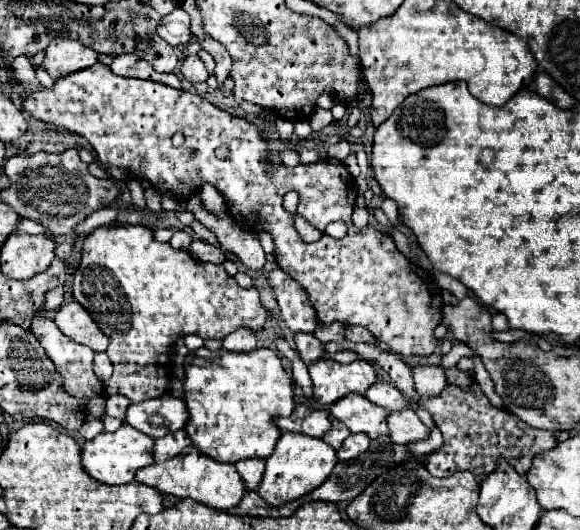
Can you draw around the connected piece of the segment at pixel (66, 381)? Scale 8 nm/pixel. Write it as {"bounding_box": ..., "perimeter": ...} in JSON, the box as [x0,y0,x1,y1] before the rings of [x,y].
{"bounding_box":[31,316,105,400],"perimeter":[[[35,316],[33,324],[31,324],[31,332],[37,336],[37,340],[45,348],[47,356],[57,366],[57,372],[63,378],[63,388],[65,388],[65,392],[69,396],[73,396],[77,400],[91,400],[95,396],[105,396],[103,394],[105,392],[103,390],[103,382],[93,372],[93,356],[95,356],[95,352],[89,346],[77,344],[71,338],[67,338],[65,334],[61,334],[61,330],[57,328],[57,324],[51,318],[47,318],[47,316]]]}

